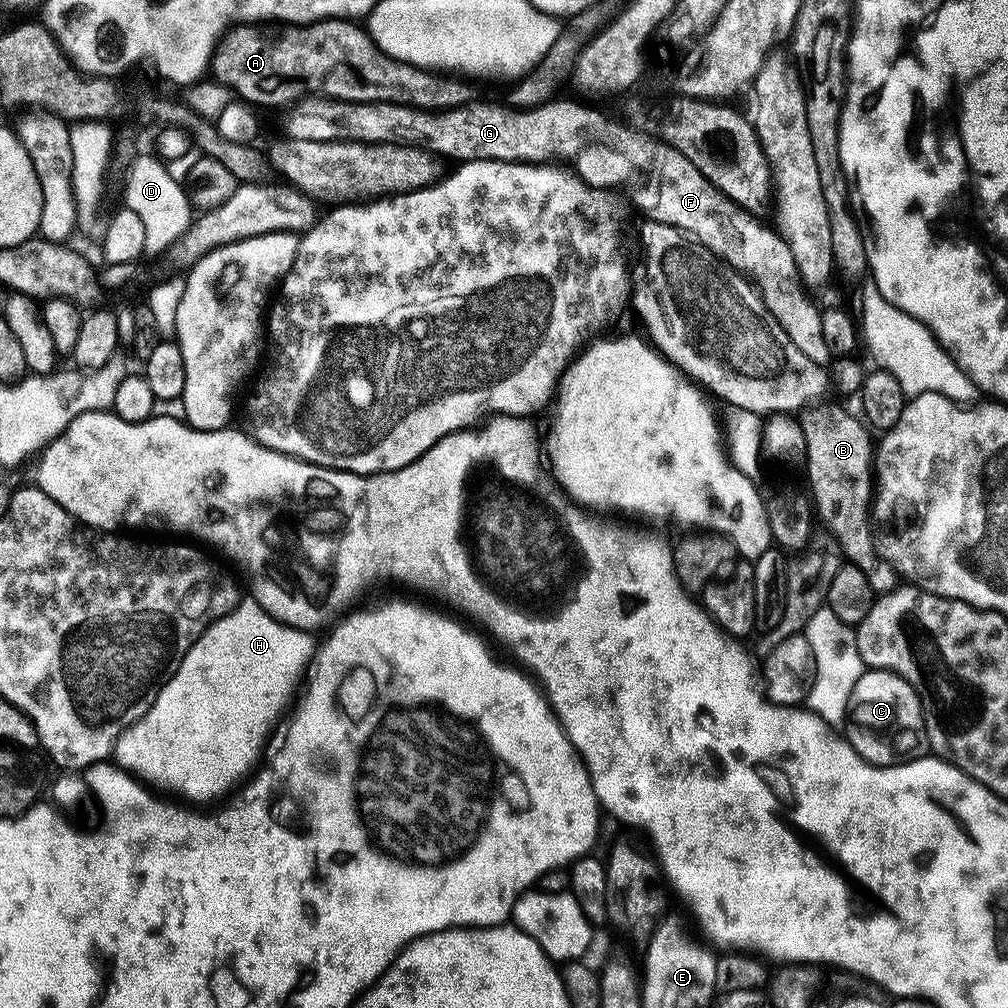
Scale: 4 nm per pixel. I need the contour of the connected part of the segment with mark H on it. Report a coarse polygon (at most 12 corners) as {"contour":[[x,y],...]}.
{"contour":[[241,599],[115,763],[196,806],[253,775],[318,644]]}

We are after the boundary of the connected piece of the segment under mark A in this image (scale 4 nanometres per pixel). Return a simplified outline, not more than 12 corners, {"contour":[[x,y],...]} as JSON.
{"contour":[[351,20],[238,23],[216,82],[253,106],[303,94],[456,108],[471,83],[394,59]]}

